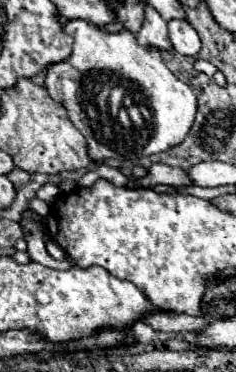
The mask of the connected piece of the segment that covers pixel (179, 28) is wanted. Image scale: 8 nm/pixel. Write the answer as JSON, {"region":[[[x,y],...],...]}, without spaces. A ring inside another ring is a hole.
{"region":[[[185,19],[169,21],[169,37],[171,45],[179,55],[197,55],[201,49],[201,41],[197,31]]]}

